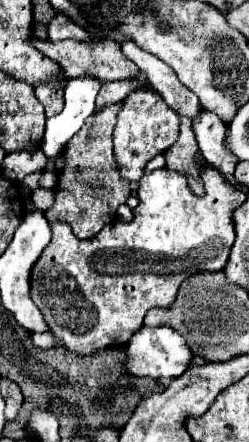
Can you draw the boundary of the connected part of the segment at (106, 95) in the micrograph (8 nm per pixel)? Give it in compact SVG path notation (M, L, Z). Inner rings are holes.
M120 80L120 82L104 82L100 92L98 92L98 100L96 100L96 110L106 106L106 104L112 104L112 102L118 102L122 98L126 98L136 86L146 86L148 82L146 80Z

